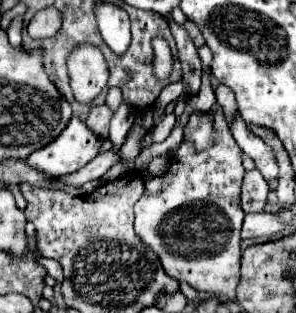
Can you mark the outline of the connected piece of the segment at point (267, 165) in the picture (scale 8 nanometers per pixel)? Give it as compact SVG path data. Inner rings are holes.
M240 114L234 116L230 130L232 130L234 140L242 148L242 152L254 160L254 164L260 170L260 174L264 176L264 180L278 178L278 164L276 164L276 156L274 156L272 148L266 146L264 140L258 138L252 130L248 130L248 124L240 118Z

